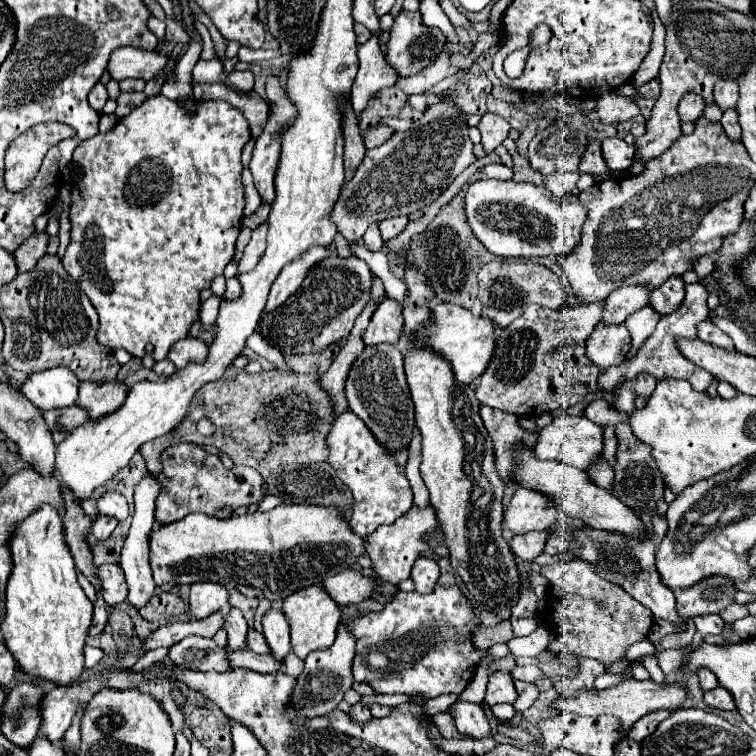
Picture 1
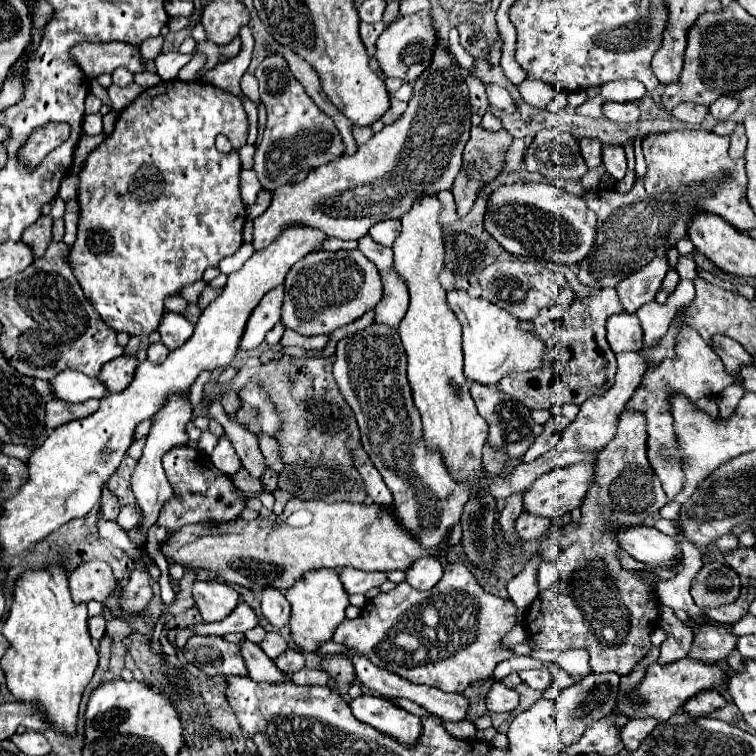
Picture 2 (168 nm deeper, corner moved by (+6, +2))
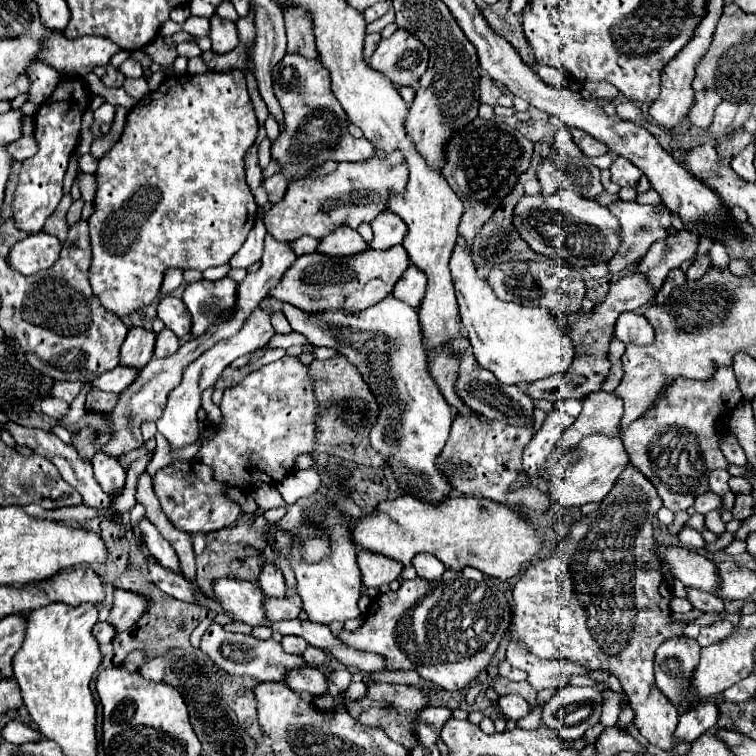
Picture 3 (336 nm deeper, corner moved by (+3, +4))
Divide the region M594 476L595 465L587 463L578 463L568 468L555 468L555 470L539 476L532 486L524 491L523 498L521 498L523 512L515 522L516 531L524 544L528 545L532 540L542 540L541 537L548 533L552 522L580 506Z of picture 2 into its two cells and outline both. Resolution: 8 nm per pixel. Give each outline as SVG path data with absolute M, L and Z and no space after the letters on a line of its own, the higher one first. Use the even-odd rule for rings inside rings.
M578 463L568 468L555 468L555 470L539 476L532 486L523 493L523 498L521 498L523 512L541 518L549 518L551 522L556 521L581 505L594 476L595 465L587 463Z
M522 512L520 517L516 519L515 528L524 544L528 545L532 540L542 540L541 537L548 533L551 523L549 518L541 518Z

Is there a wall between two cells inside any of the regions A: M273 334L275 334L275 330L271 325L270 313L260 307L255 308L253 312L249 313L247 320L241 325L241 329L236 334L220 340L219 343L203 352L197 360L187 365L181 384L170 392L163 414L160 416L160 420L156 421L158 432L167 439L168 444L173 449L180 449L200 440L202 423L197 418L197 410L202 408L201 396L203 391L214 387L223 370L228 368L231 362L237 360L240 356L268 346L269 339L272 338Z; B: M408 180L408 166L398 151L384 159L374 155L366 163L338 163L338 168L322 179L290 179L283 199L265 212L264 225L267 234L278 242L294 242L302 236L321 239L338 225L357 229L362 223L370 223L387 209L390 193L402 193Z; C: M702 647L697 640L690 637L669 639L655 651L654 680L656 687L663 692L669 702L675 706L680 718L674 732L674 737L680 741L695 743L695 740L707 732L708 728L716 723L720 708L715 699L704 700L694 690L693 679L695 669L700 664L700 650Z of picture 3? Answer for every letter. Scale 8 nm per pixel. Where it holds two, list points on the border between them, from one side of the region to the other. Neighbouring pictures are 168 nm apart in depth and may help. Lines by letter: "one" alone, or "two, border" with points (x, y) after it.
A: one
B: one
C: two, border (705, 700), (693, 709), (679, 714)

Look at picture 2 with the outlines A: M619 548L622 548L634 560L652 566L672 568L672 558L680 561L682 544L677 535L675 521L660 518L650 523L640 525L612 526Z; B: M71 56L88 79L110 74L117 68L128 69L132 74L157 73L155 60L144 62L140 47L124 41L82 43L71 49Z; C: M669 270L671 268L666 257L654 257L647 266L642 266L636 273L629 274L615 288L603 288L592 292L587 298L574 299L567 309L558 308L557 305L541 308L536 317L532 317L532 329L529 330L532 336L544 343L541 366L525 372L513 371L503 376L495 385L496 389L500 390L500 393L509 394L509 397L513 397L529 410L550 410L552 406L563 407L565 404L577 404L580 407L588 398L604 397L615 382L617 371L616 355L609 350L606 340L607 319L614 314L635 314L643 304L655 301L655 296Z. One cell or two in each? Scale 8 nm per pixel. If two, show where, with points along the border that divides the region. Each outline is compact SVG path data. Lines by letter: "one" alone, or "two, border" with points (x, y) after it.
A: two, border (651, 526), (666, 535), (677, 538)
B: one
C: two, border (615, 288), (616, 297), (623, 308), (623, 312)

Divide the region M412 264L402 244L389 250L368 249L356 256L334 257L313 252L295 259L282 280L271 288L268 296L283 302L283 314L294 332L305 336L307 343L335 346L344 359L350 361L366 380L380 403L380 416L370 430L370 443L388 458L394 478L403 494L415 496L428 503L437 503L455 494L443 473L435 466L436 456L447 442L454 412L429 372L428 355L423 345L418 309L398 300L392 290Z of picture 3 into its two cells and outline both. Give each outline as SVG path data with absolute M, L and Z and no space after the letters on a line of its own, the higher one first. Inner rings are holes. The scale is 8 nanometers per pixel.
M402 244L389 250L368 249L356 256L334 257L313 252L295 259L282 280L271 288L268 296L295 305L304 312L324 312L327 309L347 309L360 312L392 295L392 290L412 264Z
M395 295L360 312L347 309L304 312L289 303L284 303L282 309L294 332L303 334L311 345L335 346L370 385L380 403L380 416L370 430L370 443L388 458L388 466L403 494L428 503L437 503L455 494L435 466L436 456L447 442L454 412L429 372L418 309Z

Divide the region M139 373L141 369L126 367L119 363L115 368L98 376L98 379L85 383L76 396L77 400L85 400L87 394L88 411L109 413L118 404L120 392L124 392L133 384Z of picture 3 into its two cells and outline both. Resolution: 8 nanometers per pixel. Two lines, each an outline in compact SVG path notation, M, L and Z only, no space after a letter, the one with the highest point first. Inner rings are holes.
M119 363L115 368L98 376L98 379L92 380L91 383L85 383L81 392L76 396L77 400L85 400L85 394L91 390L91 387L120 394L135 382L139 373L141 373L141 369L126 367Z
M91 387L86 397L86 409L88 411L109 413L118 404L120 394Z

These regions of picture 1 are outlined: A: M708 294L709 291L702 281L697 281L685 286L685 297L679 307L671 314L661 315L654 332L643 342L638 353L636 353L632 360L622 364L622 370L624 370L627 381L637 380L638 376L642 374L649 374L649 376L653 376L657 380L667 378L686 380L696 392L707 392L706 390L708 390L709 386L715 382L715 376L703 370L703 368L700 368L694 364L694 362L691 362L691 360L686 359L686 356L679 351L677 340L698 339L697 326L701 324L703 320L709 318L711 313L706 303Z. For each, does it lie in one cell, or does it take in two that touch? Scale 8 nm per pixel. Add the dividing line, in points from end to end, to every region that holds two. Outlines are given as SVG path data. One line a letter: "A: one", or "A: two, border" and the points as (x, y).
A: one

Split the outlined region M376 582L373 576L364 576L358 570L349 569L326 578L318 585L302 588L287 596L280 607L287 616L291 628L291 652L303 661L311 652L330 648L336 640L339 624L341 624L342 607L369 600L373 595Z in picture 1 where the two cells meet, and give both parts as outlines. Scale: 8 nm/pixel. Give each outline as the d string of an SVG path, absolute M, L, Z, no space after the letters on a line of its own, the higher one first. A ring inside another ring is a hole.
M345 570L336 576L326 578L321 584L339 606L359 604L373 595L377 580L373 576L364 576L358 570Z
M323 584L294 592L282 601L280 607L287 616L291 628L291 652L300 660L305 660L311 652L328 649L334 644L343 617L342 607L332 599Z

